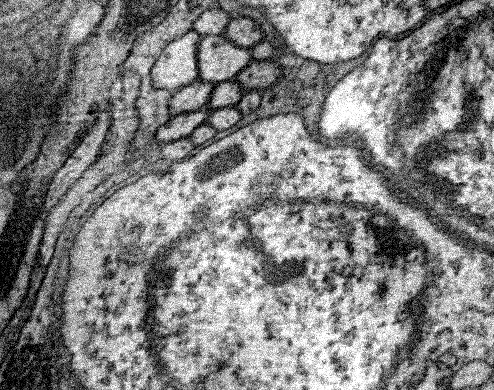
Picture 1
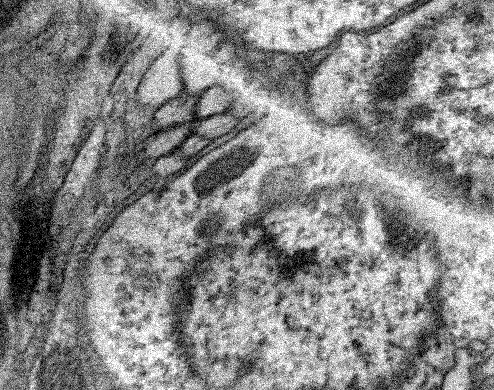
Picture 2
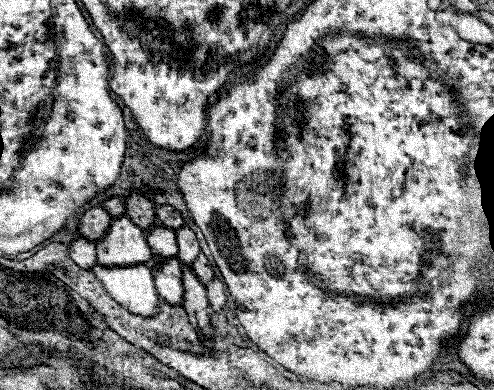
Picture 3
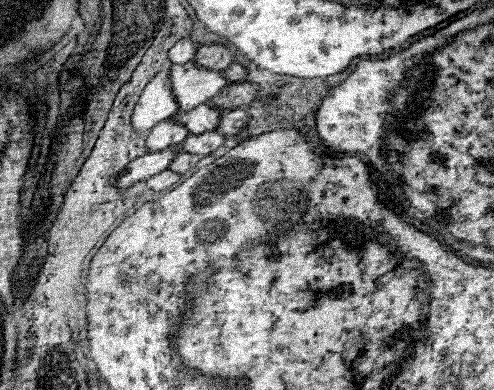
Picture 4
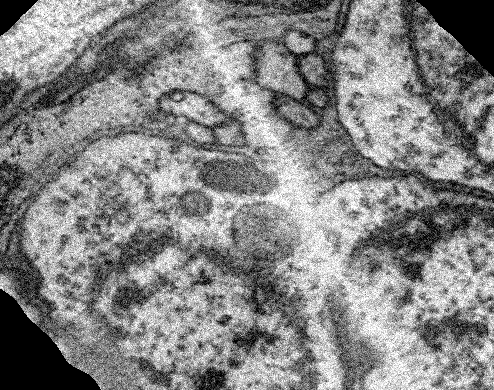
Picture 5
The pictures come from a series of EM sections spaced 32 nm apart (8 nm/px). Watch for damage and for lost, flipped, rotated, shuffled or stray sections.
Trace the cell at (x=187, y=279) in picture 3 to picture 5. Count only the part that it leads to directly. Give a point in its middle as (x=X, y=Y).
(x=195, y=108)

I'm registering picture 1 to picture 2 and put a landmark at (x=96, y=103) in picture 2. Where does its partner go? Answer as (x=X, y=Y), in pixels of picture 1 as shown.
(x=104, y=86)

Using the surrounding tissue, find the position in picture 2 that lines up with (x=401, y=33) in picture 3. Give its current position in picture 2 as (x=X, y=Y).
(x=442, y=318)

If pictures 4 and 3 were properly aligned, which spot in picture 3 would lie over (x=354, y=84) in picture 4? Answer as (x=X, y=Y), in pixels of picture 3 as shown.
(x=135, y=102)

